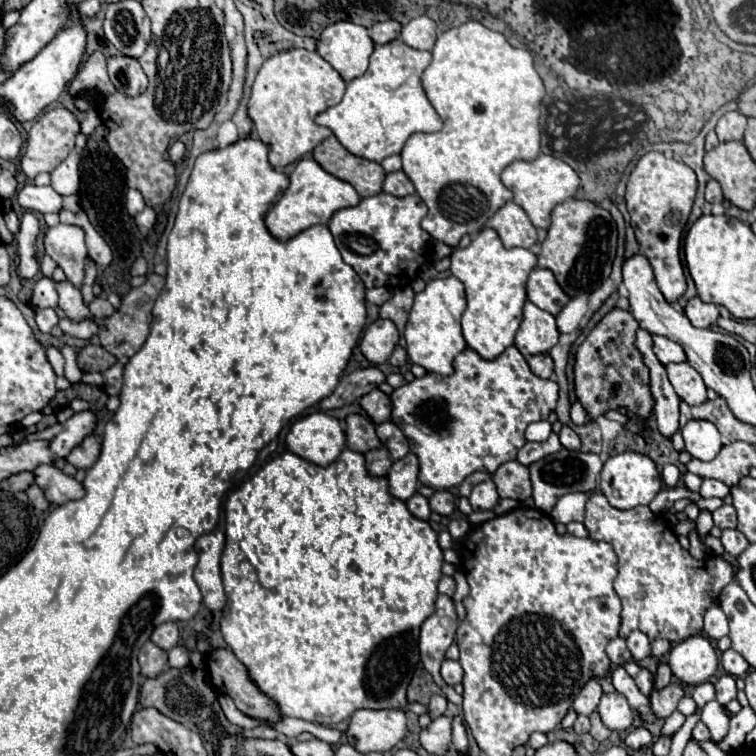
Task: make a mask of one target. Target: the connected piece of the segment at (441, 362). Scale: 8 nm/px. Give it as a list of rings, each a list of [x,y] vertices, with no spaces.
[[[454,276],[432,280],[420,294],[416,294],[408,324],[404,328],[404,338],[408,344],[406,350],[414,364],[420,364],[428,372],[436,372],[442,376],[450,376],[454,372],[452,362],[466,348],[466,340],[460,328],[460,316],[464,308],[466,308],[464,284]]]

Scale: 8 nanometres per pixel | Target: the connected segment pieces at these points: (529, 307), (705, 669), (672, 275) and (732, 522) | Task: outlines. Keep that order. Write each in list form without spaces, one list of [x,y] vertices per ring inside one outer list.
[[[526,302],[524,320],[516,332],[516,348],[524,356],[544,354],[558,344],[558,334],[554,316],[540,310],[532,302]]]
[[[696,634],[678,642],[670,650],[668,664],[680,682],[700,684],[710,680],[718,670],[718,656],[710,640],[702,634]]]
[[[648,152],[640,158],[626,184],[626,206],[636,232],[640,252],[650,260],[664,298],[674,304],[686,292],[686,276],[680,262],[680,240],[696,198],[696,174],[684,162]]]
[[[720,506],[718,510],[712,512],[714,516],[714,524],[720,528],[720,530],[726,530],[726,528],[736,528],[736,510],[734,506]]]

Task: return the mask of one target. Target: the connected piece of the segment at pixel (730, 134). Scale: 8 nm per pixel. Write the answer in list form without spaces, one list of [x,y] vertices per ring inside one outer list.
[[[726,112],[716,124],[716,134],[720,142],[742,140],[744,130],[746,130],[746,116],[740,112]]]

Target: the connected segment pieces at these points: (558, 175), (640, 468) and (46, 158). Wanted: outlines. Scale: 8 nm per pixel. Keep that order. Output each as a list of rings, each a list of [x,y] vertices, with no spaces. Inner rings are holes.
[[[540,154],[534,160],[516,160],[510,166],[506,166],[504,172],[502,172],[502,182],[504,182],[506,188],[512,190],[514,202],[520,204],[526,210],[530,222],[536,228],[548,228],[552,208],[560,202],[574,198],[578,184],[580,184],[580,178],[572,170],[572,166],[568,166],[564,160],[560,160],[556,156]]]
[[[624,452],[624,454],[610,456],[604,462],[600,474],[602,474],[600,488],[602,488],[604,496],[608,498],[608,502],[614,508],[620,508],[620,510],[636,508],[640,504],[650,504],[654,500],[654,496],[662,490],[662,476],[656,468],[656,462],[640,452]]]
[[[52,108],[46,110],[32,126],[32,130],[28,132],[28,144],[26,144],[26,154],[22,156],[22,172],[34,180],[40,172],[52,172],[66,156],[68,152],[74,148],[74,138],[80,132],[78,120],[76,116],[66,110],[66,108]]]

